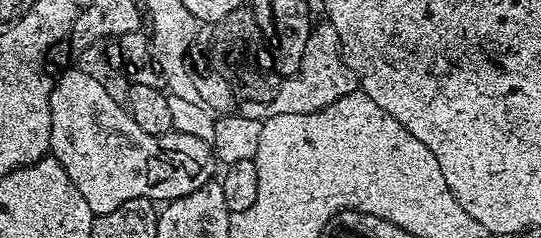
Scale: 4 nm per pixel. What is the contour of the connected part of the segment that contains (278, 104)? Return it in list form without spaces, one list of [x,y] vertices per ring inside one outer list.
[[[328,20],[315,21],[307,46],[302,50],[301,57],[297,59],[295,74],[286,74],[280,80],[280,88],[275,98],[266,103],[264,114],[271,118],[277,114],[288,112],[316,112],[338,102],[347,101],[353,90],[359,89],[356,72],[346,63],[346,53],[342,50],[340,36],[336,32],[336,24]]]

